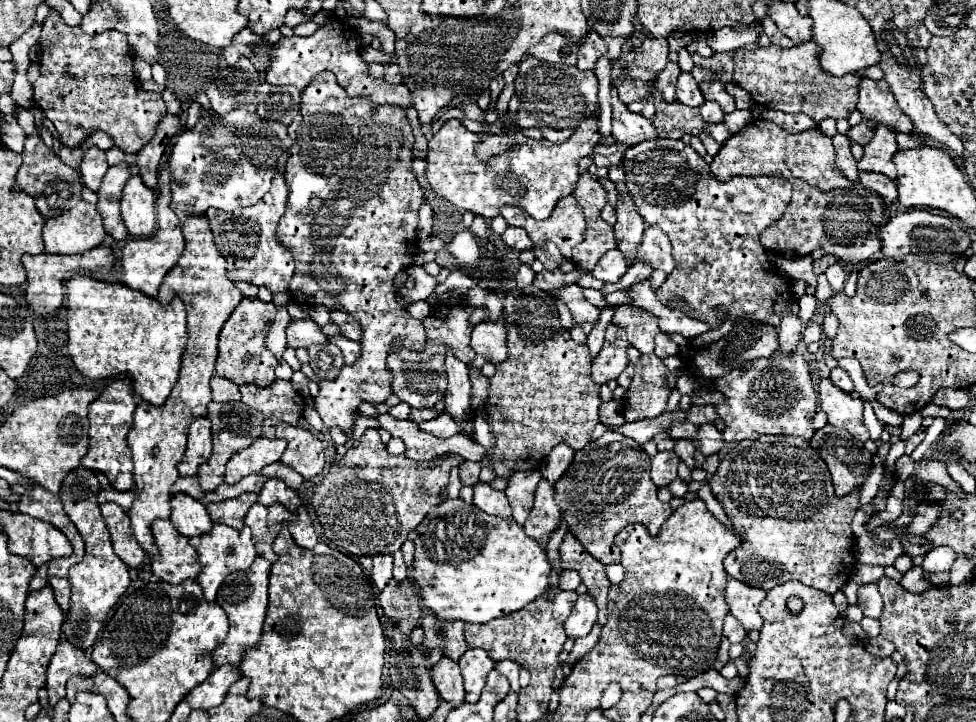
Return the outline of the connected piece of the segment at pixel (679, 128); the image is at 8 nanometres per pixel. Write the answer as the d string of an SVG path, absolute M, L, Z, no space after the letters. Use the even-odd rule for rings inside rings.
M654 92L654 96L656 96L656 118L652 120L652 124L658 128L660 138L678 140L684 134L692 134L702 140L702 144L706 146L707 154L710 156L714 156L720 150L722 144L718 144L712 136L704 134L706 122L700 118L698 110L684 106L682 102L666 104L660 100L658 92Z

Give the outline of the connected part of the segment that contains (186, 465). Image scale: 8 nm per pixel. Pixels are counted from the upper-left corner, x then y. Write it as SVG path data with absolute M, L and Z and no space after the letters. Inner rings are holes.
M192 426L192 438L188 442L188 450L184 460L178 464L180 476L194 476L198 472L198 466L202 462L206 462L212 454L212 438L210 438L210 430L206 430L206 434L202 434L204 438L194 438L196 430L206 430L206 428L198 428Z

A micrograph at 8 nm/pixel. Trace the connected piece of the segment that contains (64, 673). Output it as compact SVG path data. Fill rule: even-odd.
M60 640L56 654L48 664L46 690L48 690L50 704L54 706L60 698L64 698L66 682L70 680L72 674L92 676L96 672L98 672L98 666L82 650L76 650L76 646L72 646L68 640Z

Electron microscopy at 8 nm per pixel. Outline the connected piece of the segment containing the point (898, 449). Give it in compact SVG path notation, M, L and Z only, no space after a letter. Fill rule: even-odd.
M899 441L891 445L889 452L886 456L886 471L891 474L894 472L894 464L900 456L905 453L906 441Z

